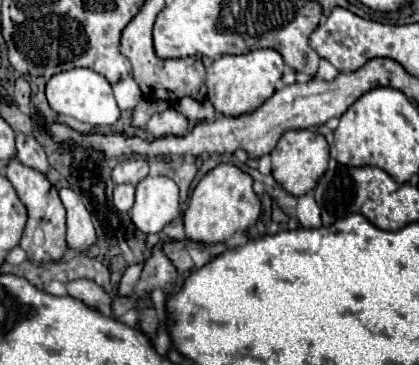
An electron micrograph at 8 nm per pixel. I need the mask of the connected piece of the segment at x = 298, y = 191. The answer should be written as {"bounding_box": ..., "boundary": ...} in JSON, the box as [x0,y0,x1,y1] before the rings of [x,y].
{"bounding_box":[270,130,328,196],"boundary":[[[288,130],[278,140],[276,148],[270,152],[272,158],[272,176],[278,184],[284,186],[286,192],[294,196],[302,196],[314,190],[314,184],[328,168],[328,142],[322,134],[314,130]]]}

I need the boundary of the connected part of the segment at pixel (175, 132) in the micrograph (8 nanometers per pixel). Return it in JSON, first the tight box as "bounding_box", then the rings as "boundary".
{"bounding_box":[146,108,188,138],"boundary":[[[168,108],[164,112],[158,112],[150,118],[146,126],[148,134],[152,138],[164,138],[164,136],[184,136],[188,132],[188,120],[176,110]]]}

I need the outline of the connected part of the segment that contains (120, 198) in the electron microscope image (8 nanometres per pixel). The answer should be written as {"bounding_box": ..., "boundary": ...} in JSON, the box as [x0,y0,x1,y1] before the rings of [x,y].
{"bounding_box":[114,184,134,212],"boundary":[[[116,184],[114,186],[114,206],[122,212],[128,212],[134,204],[134,186],[132,184]]]}

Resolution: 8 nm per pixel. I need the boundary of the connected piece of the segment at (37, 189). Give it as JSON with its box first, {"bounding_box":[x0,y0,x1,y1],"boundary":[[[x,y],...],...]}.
{"bounding_box":[6,156,66,262],"boundary":[[[16,156],[8,162],[6,176],[12,182],[12,186],[16,188],[24,206],[28,208],[28,222],[26,222],[20,246],[26,250],[30,260],[38,260],[38,262],[60,260],[66,252],[66,240],[64,240],[66,220],[64,220],[64,208],[62,208],[62,202],[58,198],[56,188],[48,182],[48,178],[42,172],[38,172],[30,166],[24,166]]]}

